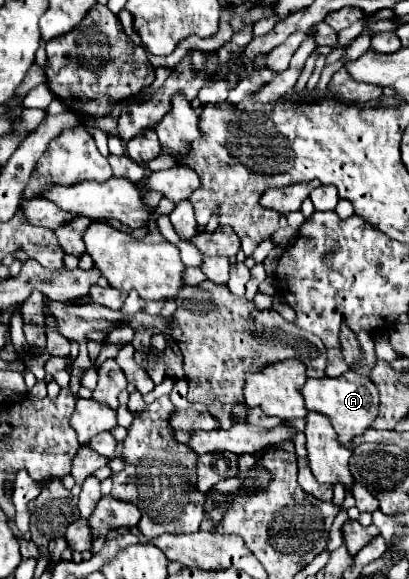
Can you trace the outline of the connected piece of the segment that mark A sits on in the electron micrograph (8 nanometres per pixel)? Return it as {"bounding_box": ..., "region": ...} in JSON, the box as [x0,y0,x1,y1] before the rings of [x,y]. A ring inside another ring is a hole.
{"bounding_box":[301,369,379,445],"region":[[[353,369],[345,371],[341,377],[335,379],[307,379],[307,383],[301,389],[301,395],[305,397],[305,407],[309,411],[325,413],[325,417],[329,417],[333,429],[337,431],[337,439],[343,445],[349,445],[353,437],[363,435],[377,417],[377,403],[375,403],[379,401],[377,387],[367,377],[359,375]]]}

